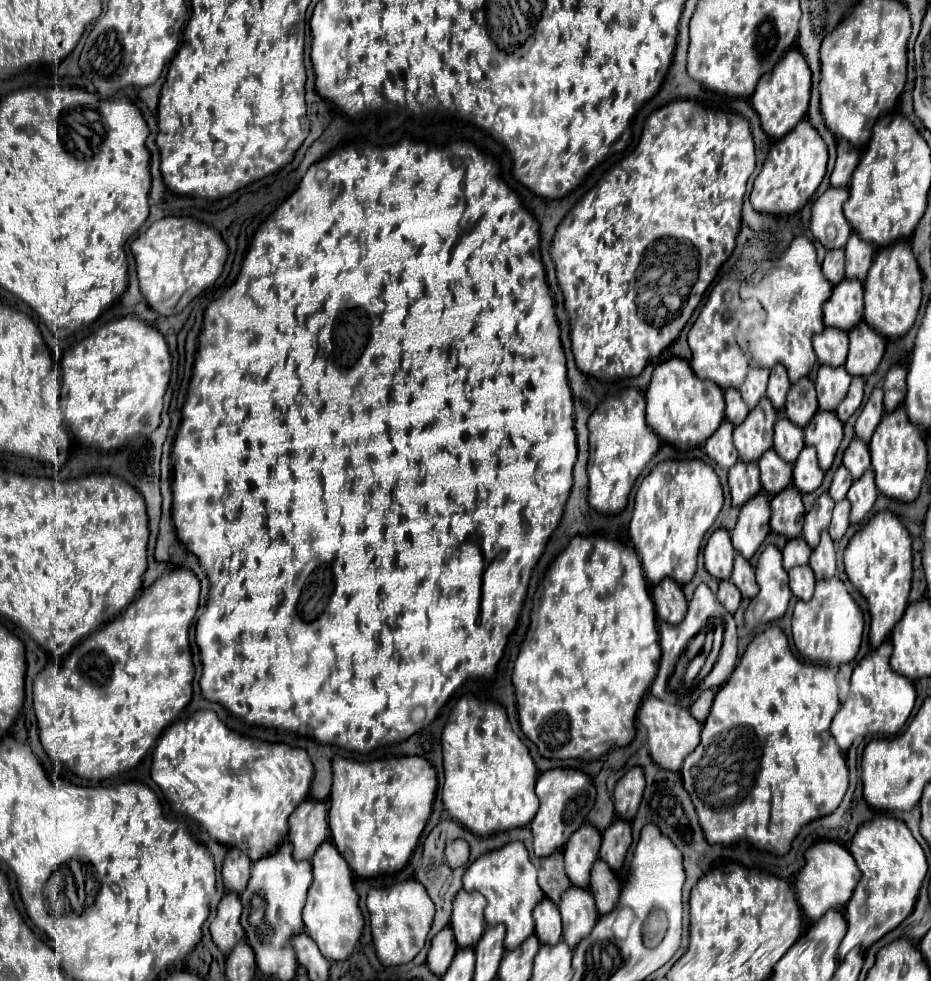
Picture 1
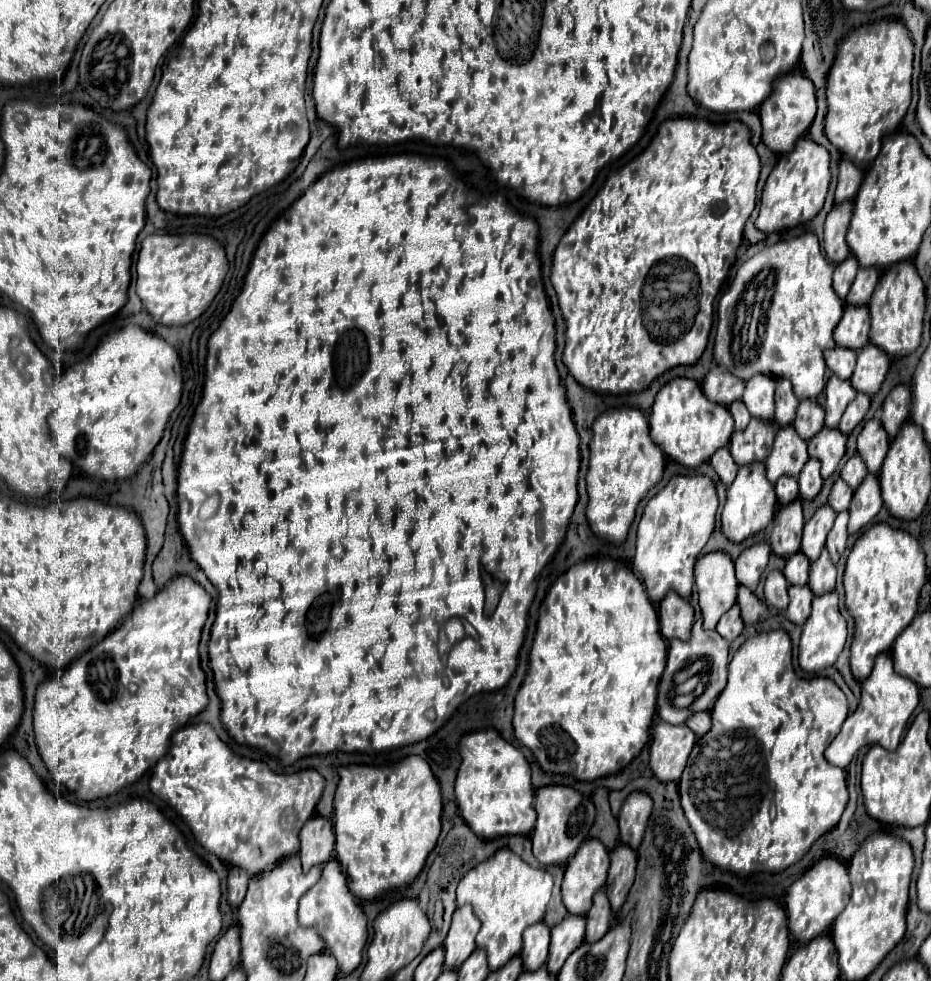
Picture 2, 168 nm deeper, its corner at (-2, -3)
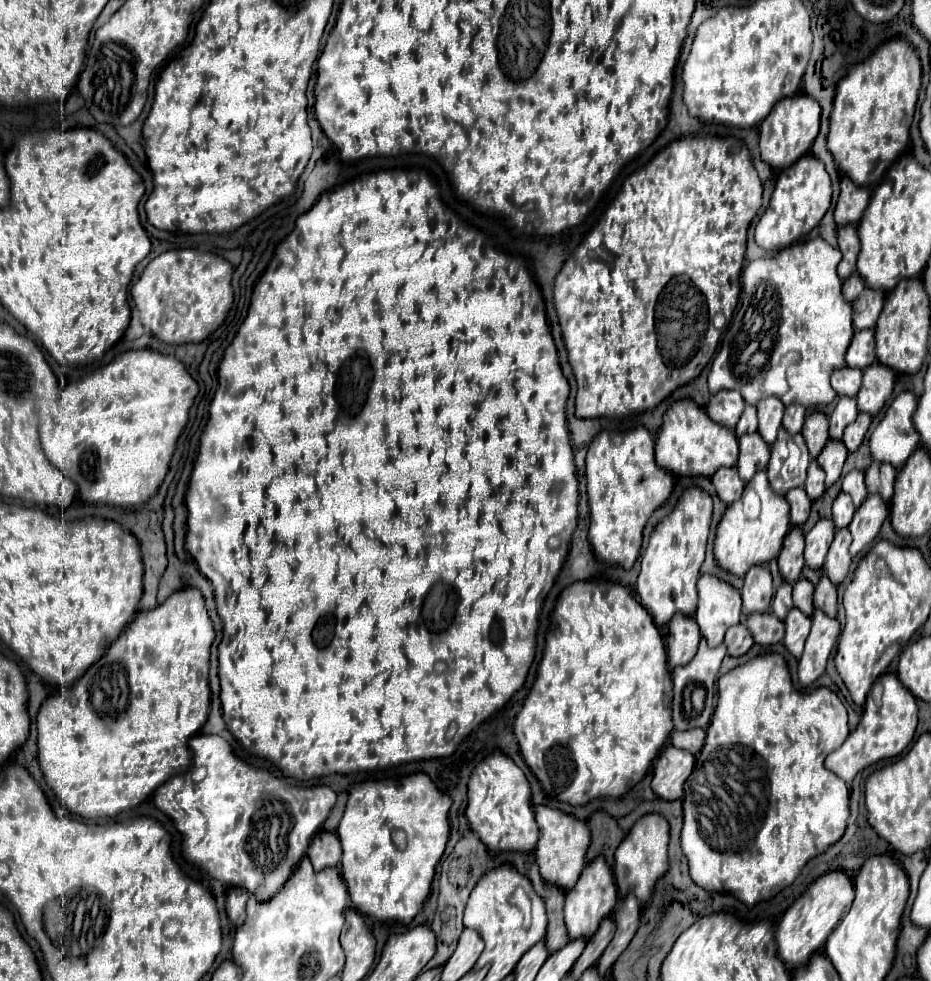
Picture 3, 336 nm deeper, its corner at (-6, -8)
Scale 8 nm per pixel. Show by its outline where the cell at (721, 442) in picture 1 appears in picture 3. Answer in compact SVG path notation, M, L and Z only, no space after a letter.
M720 468L714 476L712 476L712 484L718 492L718 496L722 498L722 502L732 504L734 500L738 500L738 496L742 496L744 490L744 482L738 476L736 468Z

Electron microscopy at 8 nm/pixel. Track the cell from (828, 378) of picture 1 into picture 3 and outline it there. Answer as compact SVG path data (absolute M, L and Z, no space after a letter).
M838 396L838 404L830 416L830 438L840 440L844 434L844 428L854 422L858 416L858 408L856 408L856 400L848 398L848 396Z

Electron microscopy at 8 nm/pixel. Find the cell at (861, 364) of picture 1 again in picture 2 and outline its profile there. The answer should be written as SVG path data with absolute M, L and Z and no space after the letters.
M868 343L866 347L862 347L858 351L858 363L856 363L854 375L850 379L852 387L860 393L866 393L868 397L878 393L878 389L888 373L888 367L890 367L890 357L882 349Z

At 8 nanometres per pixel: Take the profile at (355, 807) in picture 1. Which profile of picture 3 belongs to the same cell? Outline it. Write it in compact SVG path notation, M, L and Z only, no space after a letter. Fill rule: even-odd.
M414 772L398 782L360 782L350 788L346 812L336 832L342 844L342 878L352 906L360 914L408 924L420 912L450 834L450 806L452 798L438 792L424 772ZM394 830L406 832L404 850L392 842Z

